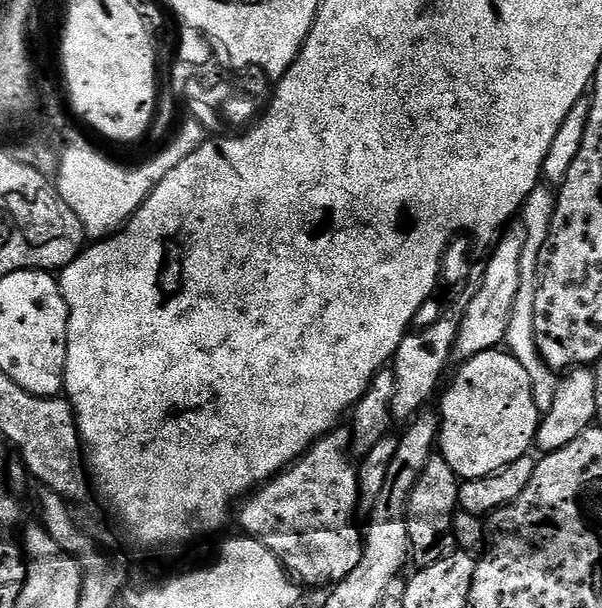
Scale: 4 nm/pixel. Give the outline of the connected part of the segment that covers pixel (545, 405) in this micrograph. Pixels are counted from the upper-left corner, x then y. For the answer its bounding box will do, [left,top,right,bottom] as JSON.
[506,184,557,412]

